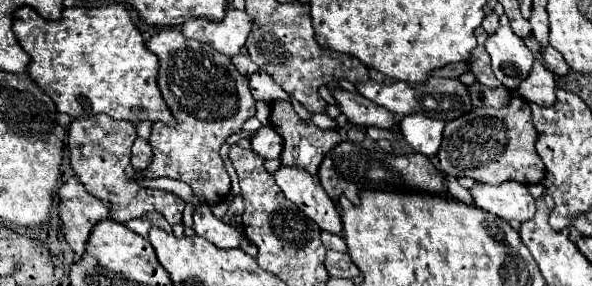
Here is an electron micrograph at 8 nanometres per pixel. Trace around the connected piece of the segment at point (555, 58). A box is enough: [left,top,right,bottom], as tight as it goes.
[541,45,569,75]

